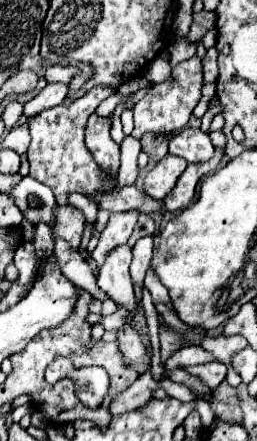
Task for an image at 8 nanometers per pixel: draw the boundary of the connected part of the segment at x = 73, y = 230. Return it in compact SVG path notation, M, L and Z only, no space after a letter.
M94 87L88 95L75 100L70 105L60 105L54 109L46 109L40 115L28 121L32 143L28 147L28 163L30 163L30 177L48 185L56 197L56 225L54 233L64 237L74 249L80 245L82 229L84 229L84 215L76 207L68 203L70 193L80 193L84 197L96 197L102 191L108 191L116 183L116 175L106 173L94 161L92 153L86 149L84 131L89 116L95 112L97 106L112 95L108 87Z

